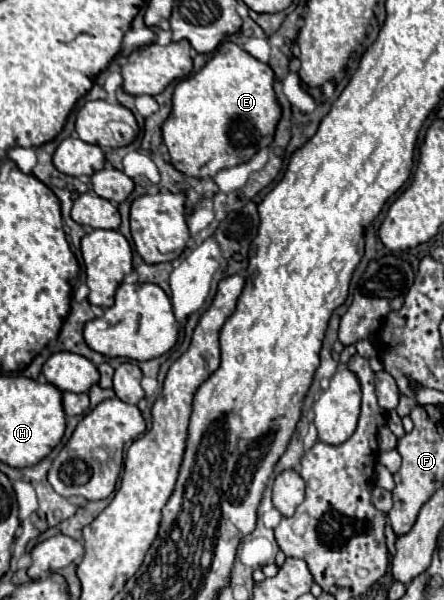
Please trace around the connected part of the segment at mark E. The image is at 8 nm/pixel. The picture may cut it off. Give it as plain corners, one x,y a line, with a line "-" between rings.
223,42
213,58
189,78
183,78
173,92
173,110
163,124
163,142
171,154
171,164
187,176
213,178
219,170
251,160
259,148
269,146
275,136
277,122
281,120
281,106
273,90
275,74
269,64
249,56
235,42

